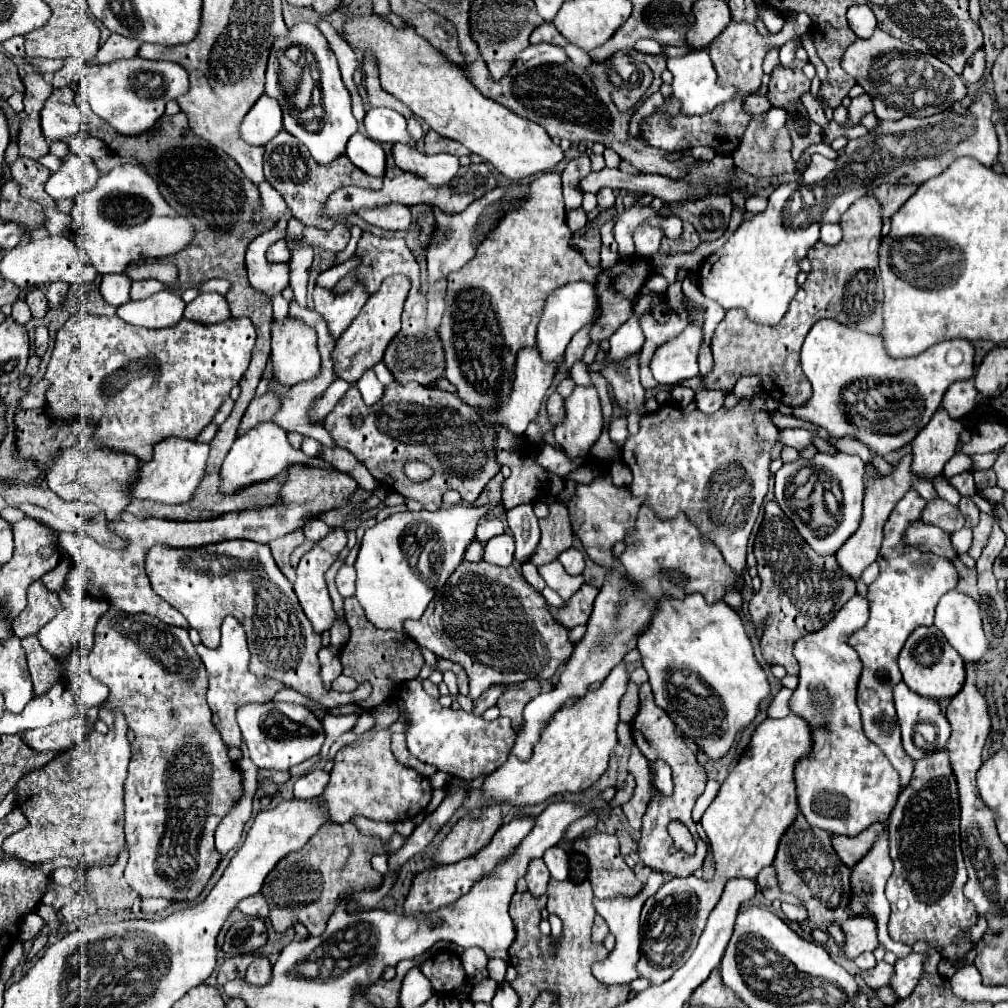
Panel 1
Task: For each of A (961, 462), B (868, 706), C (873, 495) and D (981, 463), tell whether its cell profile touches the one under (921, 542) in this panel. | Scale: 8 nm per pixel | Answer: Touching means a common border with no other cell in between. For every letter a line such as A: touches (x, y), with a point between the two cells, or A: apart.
A: apart
B: touches (917, 548)
C: apart
D: apart

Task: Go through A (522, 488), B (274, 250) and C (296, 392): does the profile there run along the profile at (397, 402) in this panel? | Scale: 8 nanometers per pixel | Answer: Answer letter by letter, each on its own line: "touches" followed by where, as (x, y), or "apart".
A: touches (496, 447)
B: apart
C: touches (330, 433)

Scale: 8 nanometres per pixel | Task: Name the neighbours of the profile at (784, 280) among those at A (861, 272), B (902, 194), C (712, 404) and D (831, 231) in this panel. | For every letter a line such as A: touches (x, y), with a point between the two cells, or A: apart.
A: touches (764, 323)
B: touches (895, 183)
C: apart
D: touches (822, 225)

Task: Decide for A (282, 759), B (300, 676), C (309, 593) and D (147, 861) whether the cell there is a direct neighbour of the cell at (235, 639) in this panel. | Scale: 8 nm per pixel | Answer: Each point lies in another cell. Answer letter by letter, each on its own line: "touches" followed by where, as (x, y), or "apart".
A: touches (236, 719)
B: touches (248, 649)
C: apart
D: touches (205, 697)

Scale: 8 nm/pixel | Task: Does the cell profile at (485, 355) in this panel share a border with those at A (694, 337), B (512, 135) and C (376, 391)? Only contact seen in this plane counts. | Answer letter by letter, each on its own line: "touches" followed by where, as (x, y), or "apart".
A: apart
B: touches (539, 173)
C: apart

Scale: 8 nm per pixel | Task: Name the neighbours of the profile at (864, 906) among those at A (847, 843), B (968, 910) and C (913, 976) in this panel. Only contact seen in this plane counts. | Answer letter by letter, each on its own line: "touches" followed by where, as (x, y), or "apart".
A: touches (870, 848)
B: touches (886, 895)
C: touches (904, 956)

